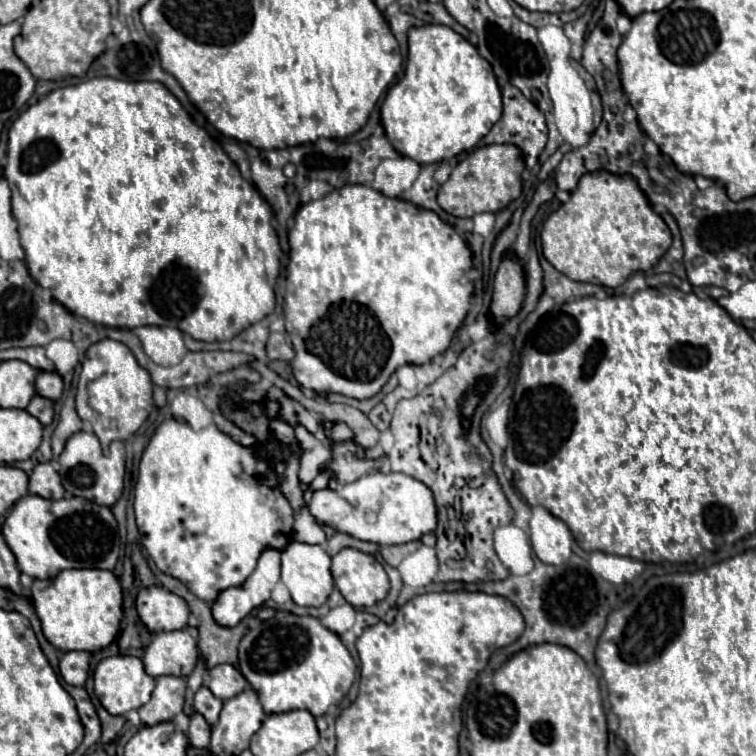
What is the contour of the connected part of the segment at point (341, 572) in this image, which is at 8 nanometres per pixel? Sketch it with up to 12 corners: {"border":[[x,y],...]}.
{"border":[[358,549],[332,557],[332,577],[354,607],[390,591],[382,563]]}

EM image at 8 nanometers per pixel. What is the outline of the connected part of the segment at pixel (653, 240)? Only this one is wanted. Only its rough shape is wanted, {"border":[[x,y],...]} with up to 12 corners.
{"border":[[592,171],[548,215],[544,257],[618,287],[672,233],[632,175]]}

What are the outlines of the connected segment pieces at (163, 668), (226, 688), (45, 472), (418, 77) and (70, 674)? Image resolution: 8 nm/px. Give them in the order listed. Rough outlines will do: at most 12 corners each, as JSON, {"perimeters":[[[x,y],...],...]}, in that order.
{"perimeters":[[[160,631],[144,653],[152,677],[188,677],[198,661],[186,631]],[[234,665],[210,669],[210,691],[226,701],[250,683]],[[38,463],[30,475],[30,493],[62,499],[60,475],[50,463]],[[446,25],[408,31],[380,111],[400,155],[442,163],[502,115],[492,65]],[[68,651],[60,659],[66,683],[82,687],[90,671],[90,653]]]}

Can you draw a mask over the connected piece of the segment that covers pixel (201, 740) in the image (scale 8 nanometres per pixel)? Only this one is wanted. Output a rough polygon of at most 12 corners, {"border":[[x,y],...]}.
{"border":[[198,713],[190,717],[188,739],[196,749],[210,745],[210,725]]}

